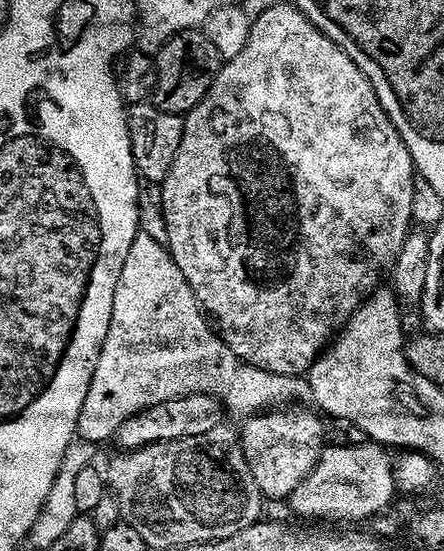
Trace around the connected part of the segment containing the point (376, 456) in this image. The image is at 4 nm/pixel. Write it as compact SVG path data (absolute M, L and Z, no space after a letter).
M365 441L363 442L363 445L339 445L337 447L331 447L331 445L326 446L322 453L321 457L316 465L316 467L313 469L312 473L307 476L295 489L291 497L288 499L287 503L288 506L291 505L292 511L305 518L305 519L325 519L327 523L333 523L329 521L363 521L365 519L370 520L373 518L376 518L379 514L382 514L385 510L388 510L390 507L388 507L393 499L396 498L397 492L396 492L396 485L392 481L392 466L393 466L393 459L392 456L389 457L387 455L388 450L384 446L380 446L377 444L377 442L370 442Z

